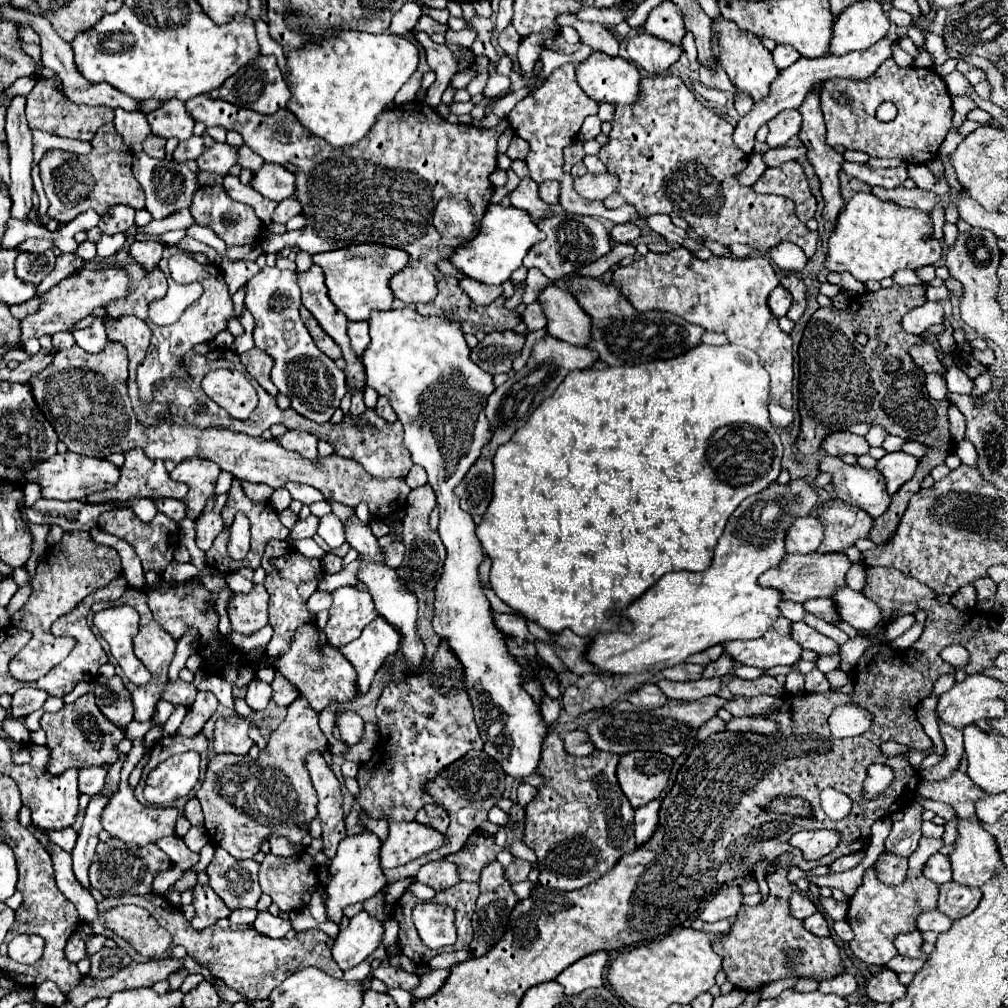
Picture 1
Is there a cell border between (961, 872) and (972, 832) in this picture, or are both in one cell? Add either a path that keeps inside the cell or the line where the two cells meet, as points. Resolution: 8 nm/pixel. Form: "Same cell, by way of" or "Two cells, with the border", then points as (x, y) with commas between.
Same cell, by way of (966, 851)

